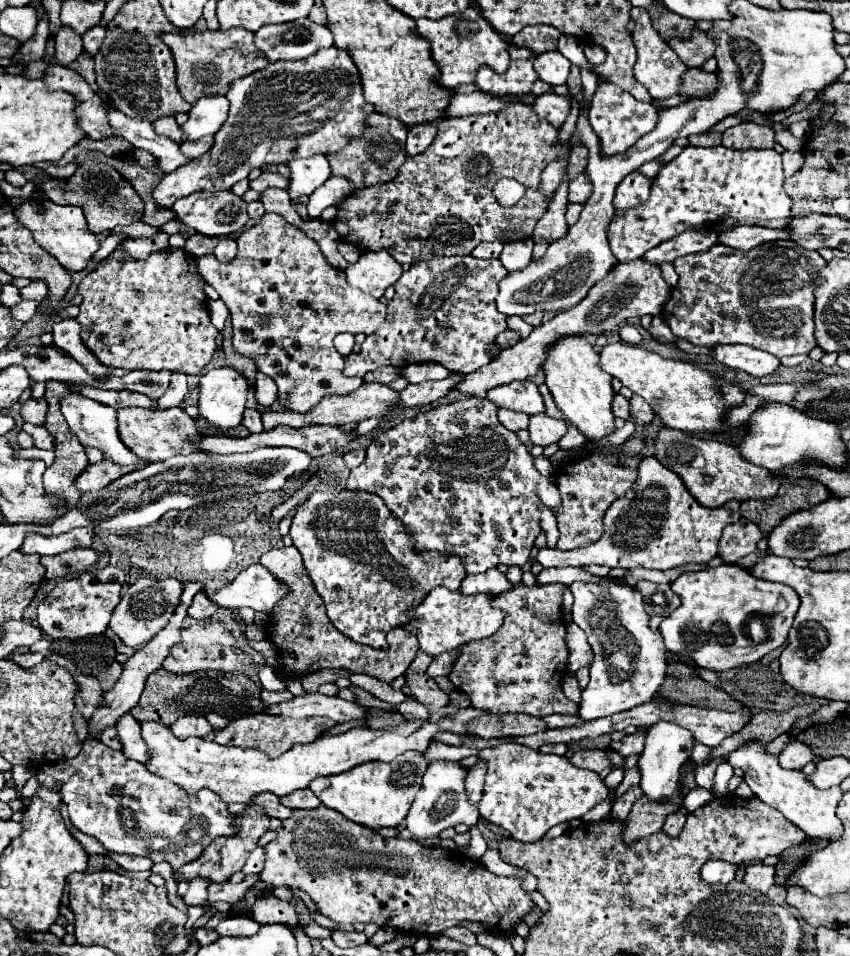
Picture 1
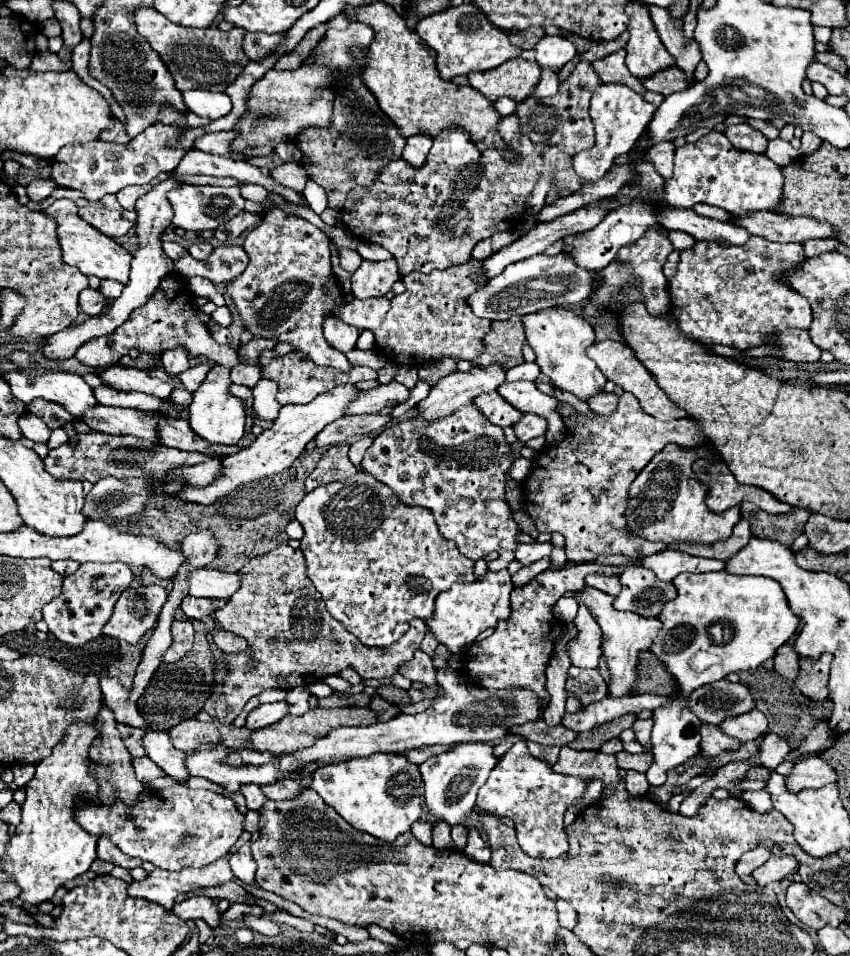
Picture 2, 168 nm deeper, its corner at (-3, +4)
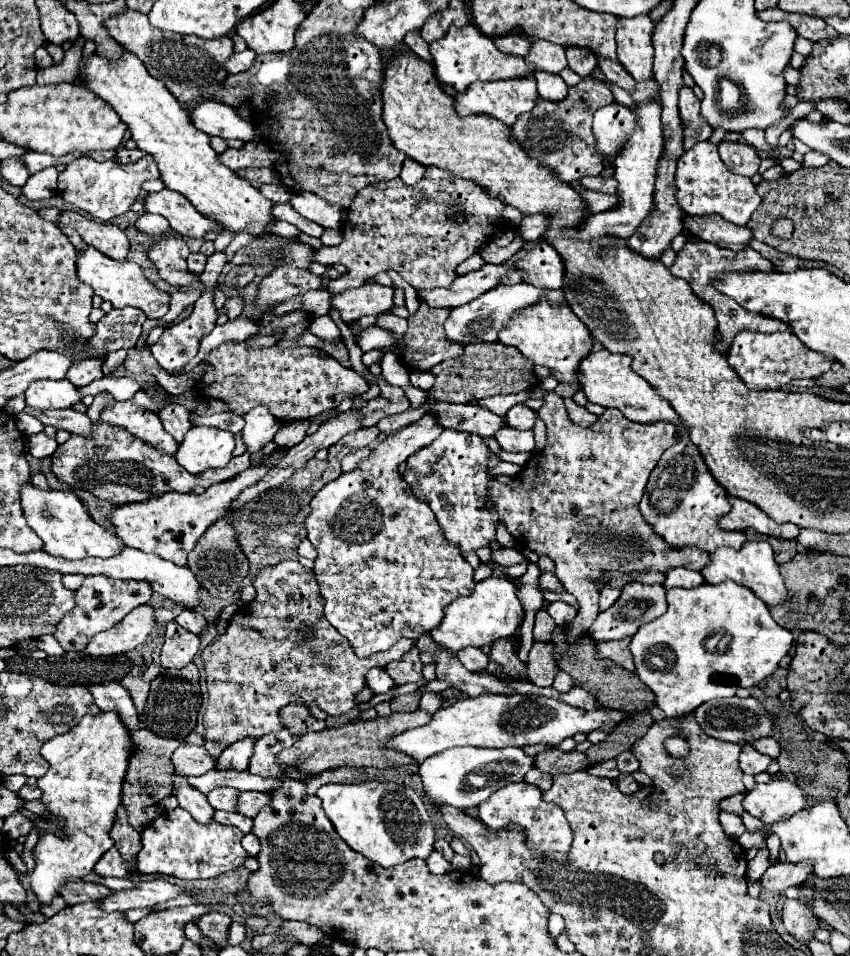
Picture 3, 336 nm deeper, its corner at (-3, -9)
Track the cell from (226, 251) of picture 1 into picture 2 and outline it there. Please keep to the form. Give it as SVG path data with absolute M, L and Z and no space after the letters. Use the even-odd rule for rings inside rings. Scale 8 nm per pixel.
M229 245L229 247L213 249L209 259L205 259L205 261L197 261L187 253L179 259L175 259L175 271L185 277L199 275L199 277L205 277L211 283L219 285L219 283L233 281L237 275L241 275L245 271L247 263L249 263L247 253L237 245Z

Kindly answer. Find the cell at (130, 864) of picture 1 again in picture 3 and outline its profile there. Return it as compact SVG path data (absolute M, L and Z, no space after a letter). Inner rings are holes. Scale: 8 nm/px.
M115 846L109 852L105 852L105 856L101 856L101 860L95 866L95 874L115 876L115 878L129 878L131 876L127 864L121 860L121 854L117 852Z

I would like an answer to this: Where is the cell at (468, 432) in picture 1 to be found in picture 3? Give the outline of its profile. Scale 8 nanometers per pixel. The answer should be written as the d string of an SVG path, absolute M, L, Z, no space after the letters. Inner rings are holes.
M443 430L437 440L407 458L403 480L411 486L413 496L429 504L435 512L445 538L459 546L461 552L477 552L497 540L493 512L487 506L489 484L489 446L481 436L457 430Z

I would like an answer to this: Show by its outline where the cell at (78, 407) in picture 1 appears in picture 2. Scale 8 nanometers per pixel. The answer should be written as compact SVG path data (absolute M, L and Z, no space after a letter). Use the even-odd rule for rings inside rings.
M57 371L57 373L45 373L45 375L35 375L31 373L29 375L29 403L33 399L45 399L45 401L55 401L59 405L63 405L71 415L79 417L85 409L89 407L95 407L97 401L93 397L93 389L83 381L81 375L77 373L65 373L65 371Z

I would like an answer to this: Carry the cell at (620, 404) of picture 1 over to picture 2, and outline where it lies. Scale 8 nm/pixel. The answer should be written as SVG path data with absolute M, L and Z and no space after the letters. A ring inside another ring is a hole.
M597 393L595 399L587 401L587 405L593 413L599 413L599 415L613 413L615 405L617 405L617 395L615 393Z

